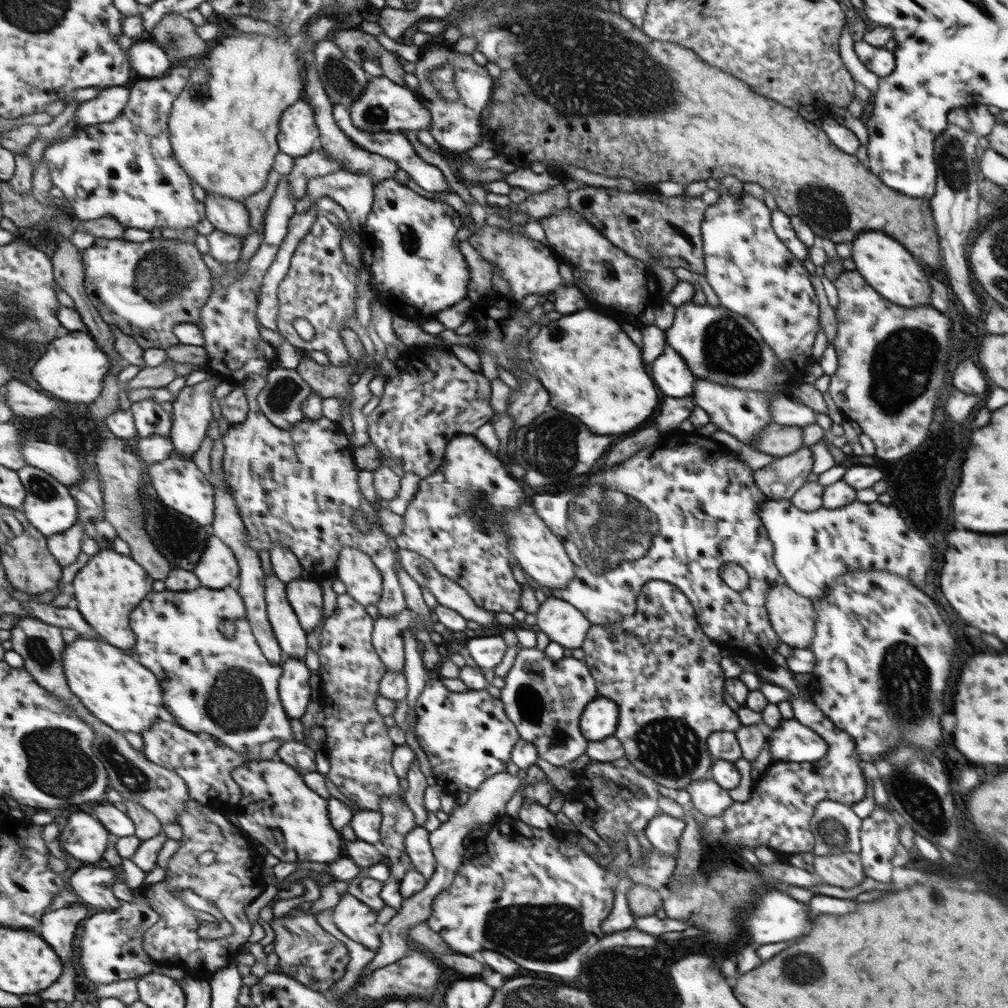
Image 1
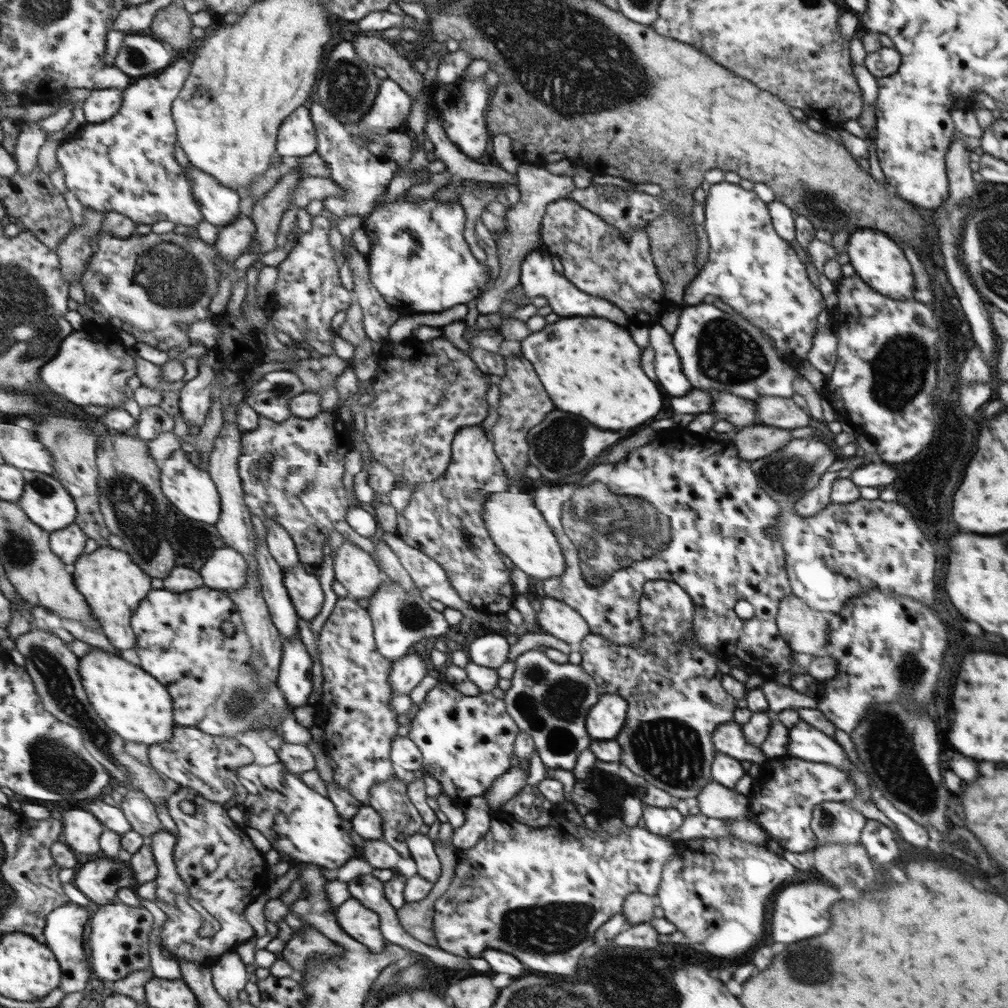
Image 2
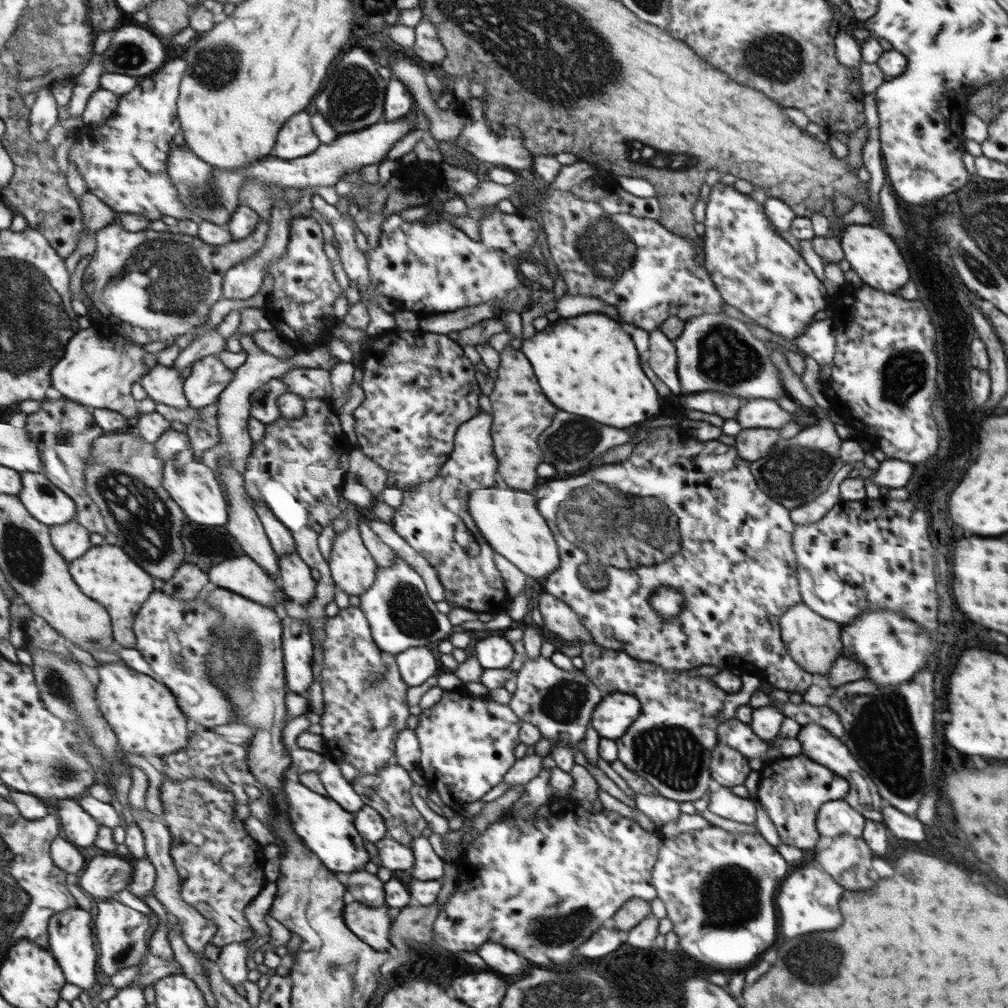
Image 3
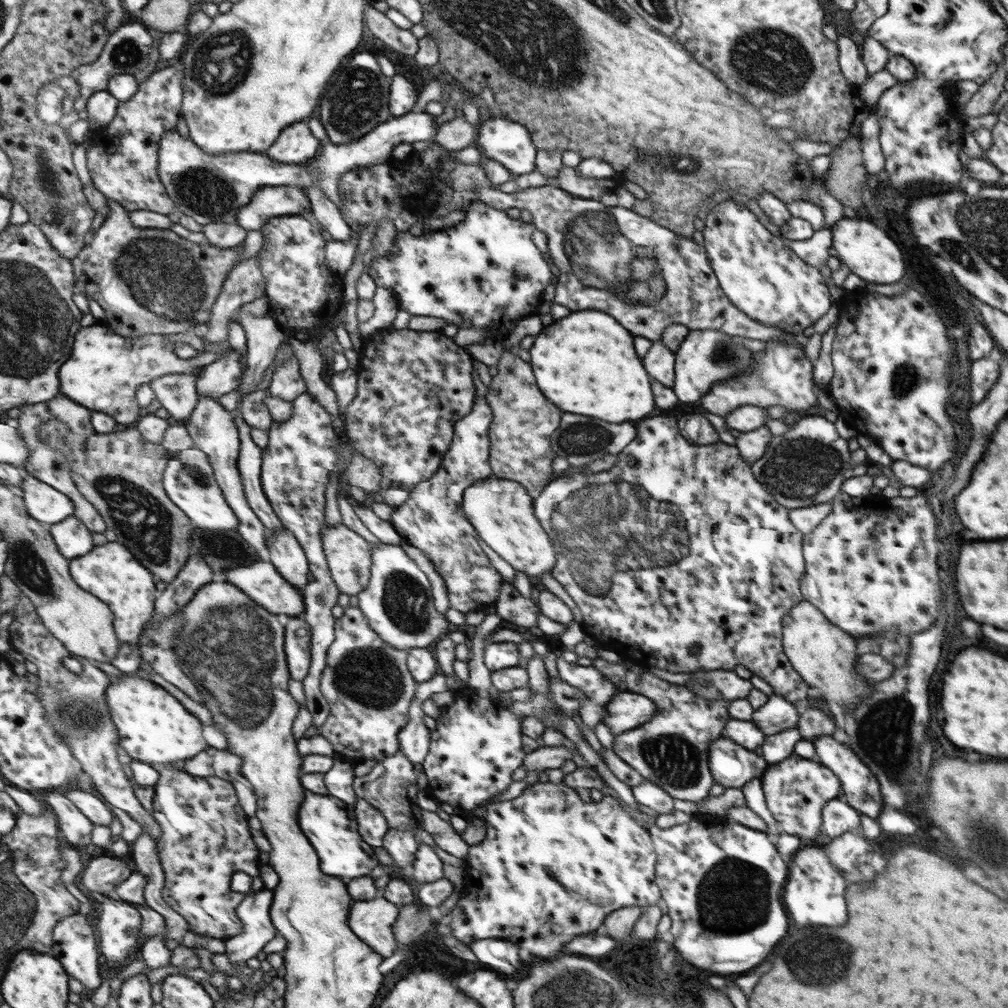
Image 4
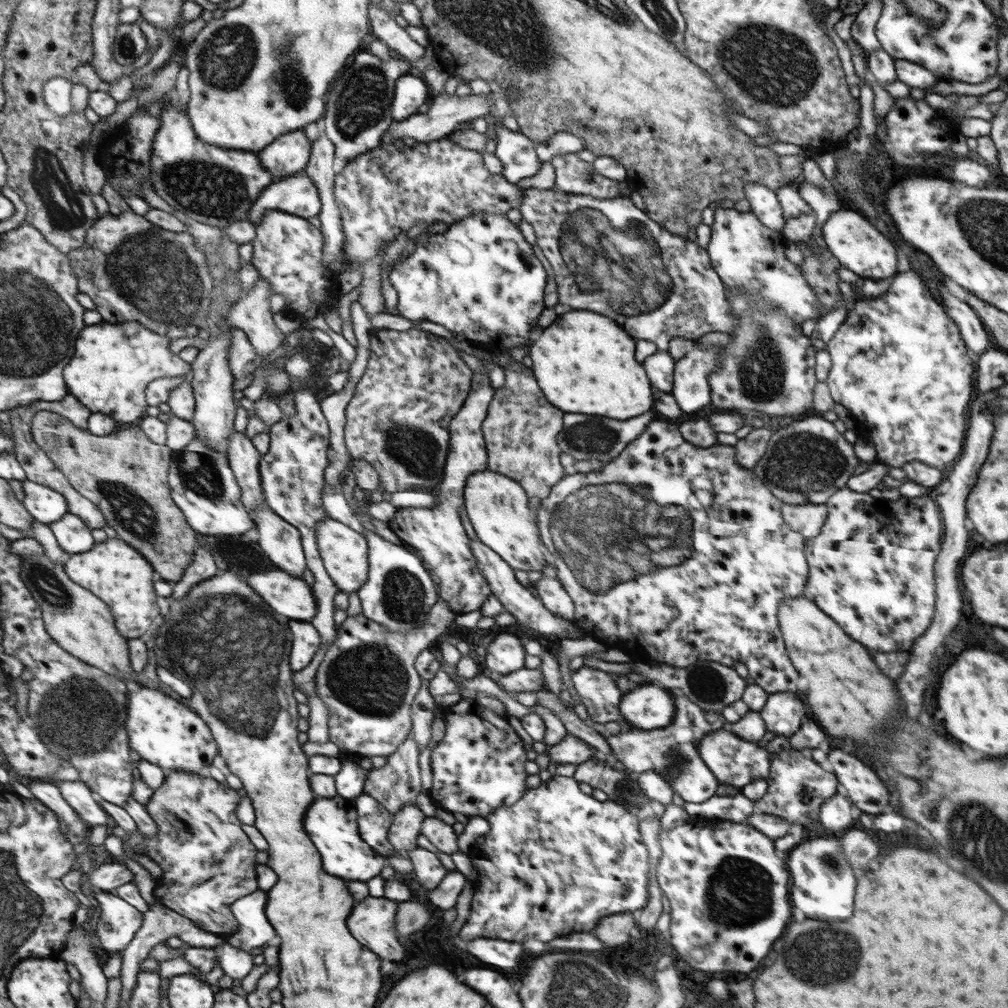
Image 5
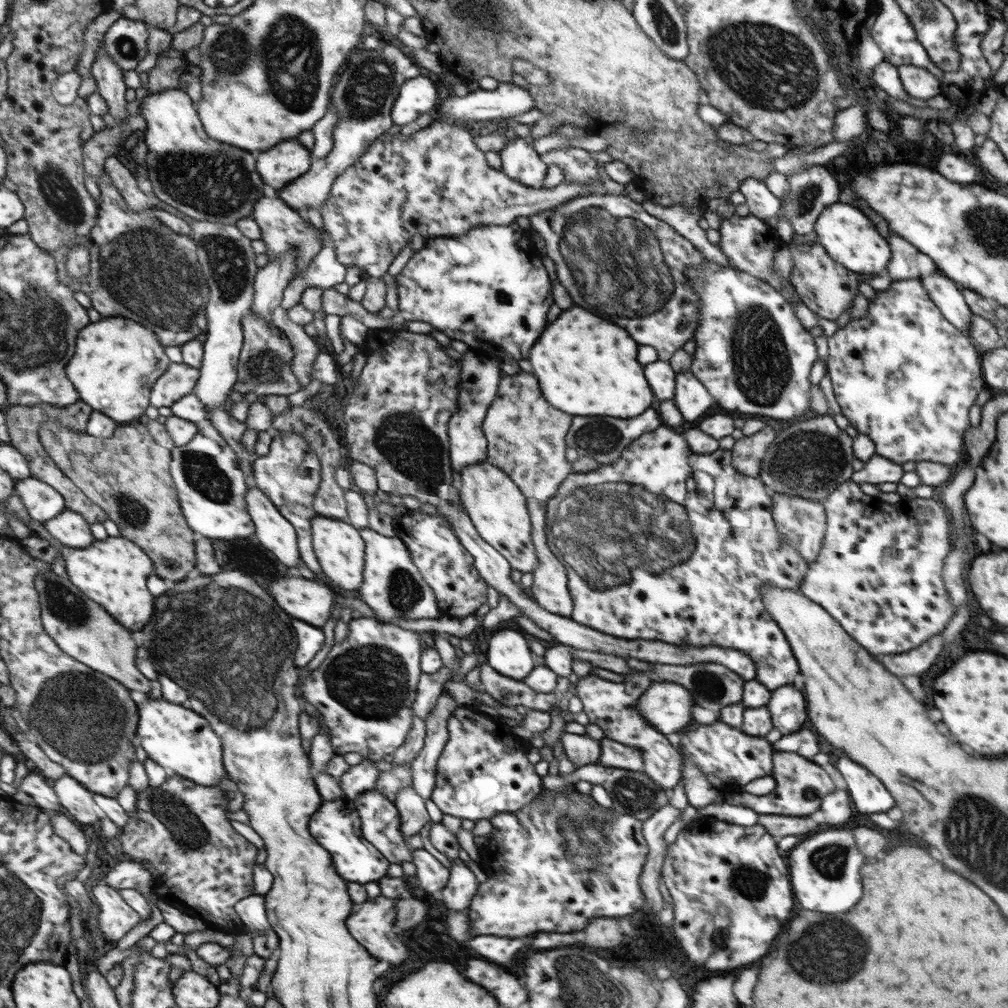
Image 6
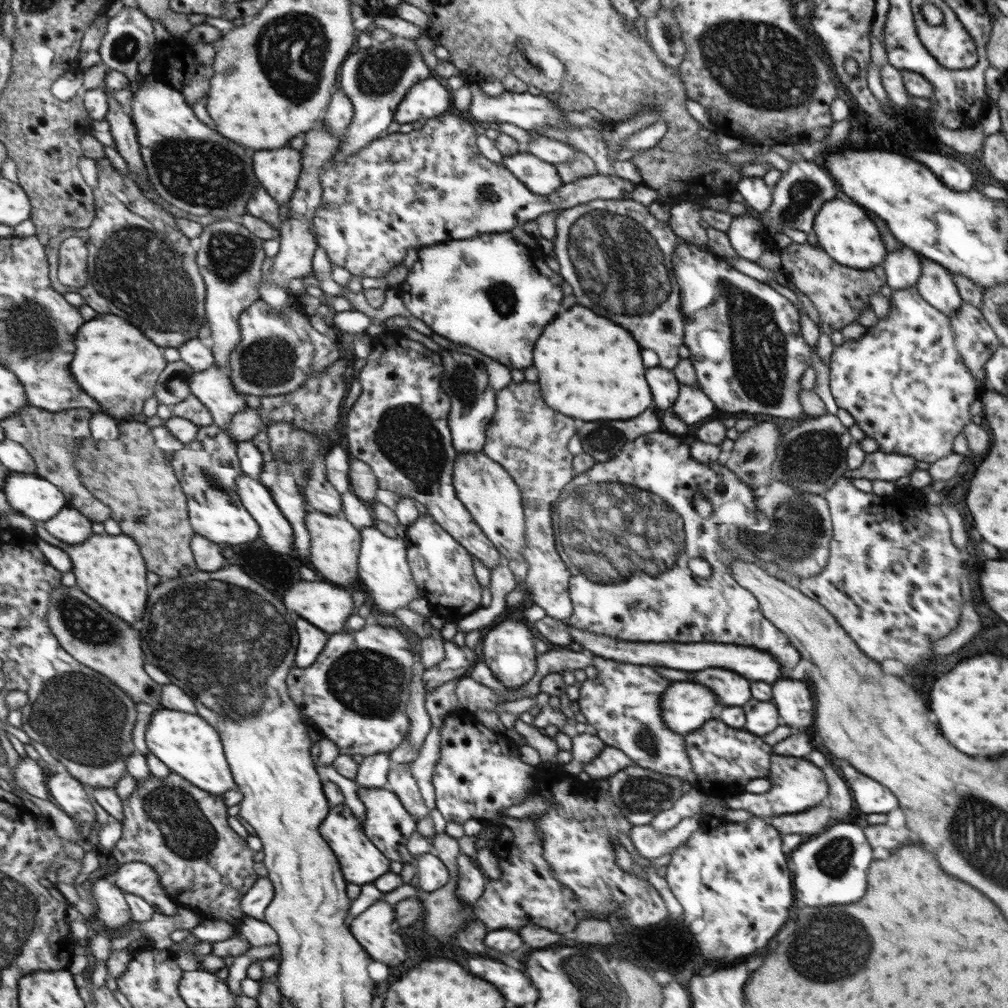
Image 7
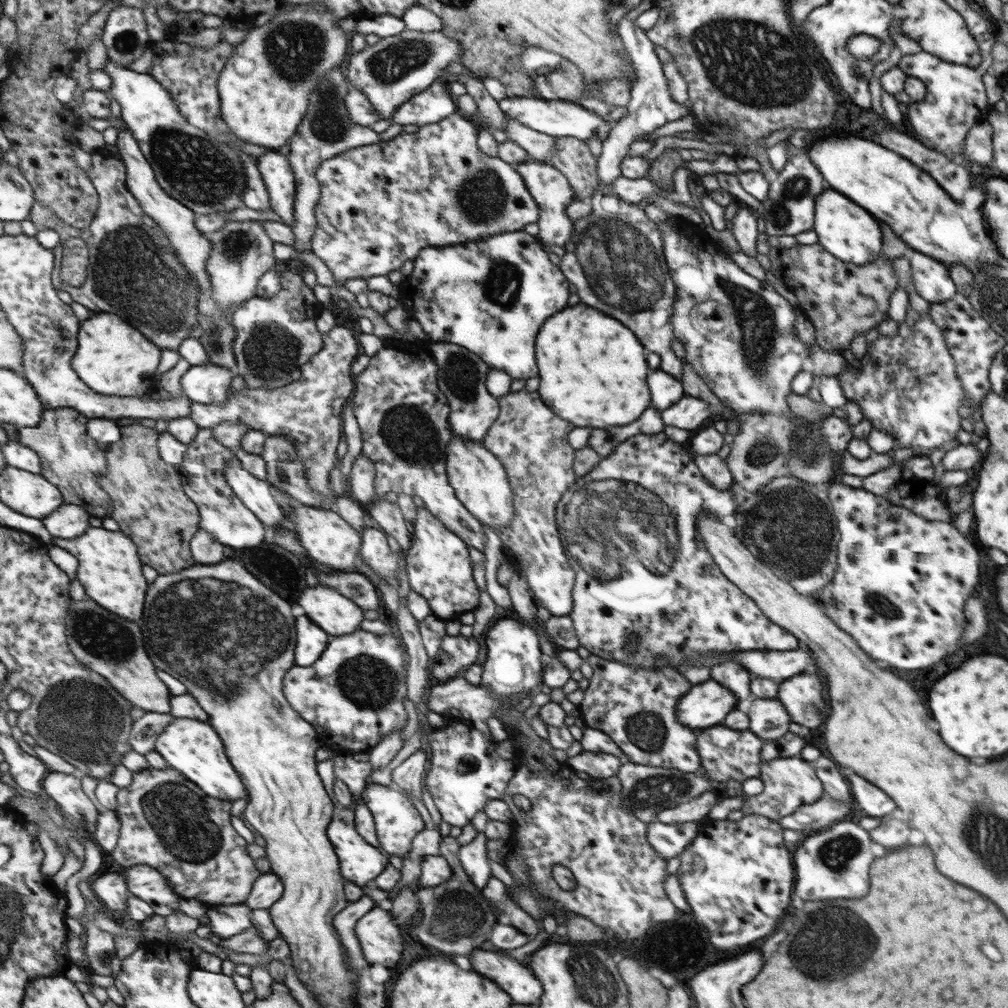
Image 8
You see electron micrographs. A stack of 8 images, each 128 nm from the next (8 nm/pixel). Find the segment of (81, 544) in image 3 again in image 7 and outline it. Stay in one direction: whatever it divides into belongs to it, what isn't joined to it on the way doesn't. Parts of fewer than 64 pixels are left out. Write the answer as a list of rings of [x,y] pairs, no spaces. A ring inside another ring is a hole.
[[[71,506],[55,515],[53,519],[46,520],[46,529],[59,540],[69,544],[81,544],[93,534],[93,524],[82,512]]]

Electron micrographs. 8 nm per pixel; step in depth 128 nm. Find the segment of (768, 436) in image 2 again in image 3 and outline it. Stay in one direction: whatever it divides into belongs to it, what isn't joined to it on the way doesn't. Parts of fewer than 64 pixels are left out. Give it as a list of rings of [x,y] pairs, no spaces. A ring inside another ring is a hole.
[[[743,428],[734,436],[737,453],[748,462],[761,459],[781,436],[775,429]]]

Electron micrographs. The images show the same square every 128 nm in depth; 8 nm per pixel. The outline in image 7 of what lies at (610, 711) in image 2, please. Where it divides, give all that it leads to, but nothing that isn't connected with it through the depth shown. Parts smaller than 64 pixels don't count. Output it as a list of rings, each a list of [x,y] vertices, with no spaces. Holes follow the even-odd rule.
[[[673,682],[662,695],[662,719],[673,732],[685,735],[711,719],[711,710],[716,704],[717,696],[707,686]]]

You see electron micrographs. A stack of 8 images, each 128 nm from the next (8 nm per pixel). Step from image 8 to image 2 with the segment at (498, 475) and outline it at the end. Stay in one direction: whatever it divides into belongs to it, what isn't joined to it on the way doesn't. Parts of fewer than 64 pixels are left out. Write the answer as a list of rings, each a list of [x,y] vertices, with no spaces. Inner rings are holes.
[[[517,489],[491,494],[483,504],[483,521],[499,552],[503,552],[512,566],[526,576],[539,580],[555,579],[563,572],[565,563],[560,546],[535,508],[531,494]]]

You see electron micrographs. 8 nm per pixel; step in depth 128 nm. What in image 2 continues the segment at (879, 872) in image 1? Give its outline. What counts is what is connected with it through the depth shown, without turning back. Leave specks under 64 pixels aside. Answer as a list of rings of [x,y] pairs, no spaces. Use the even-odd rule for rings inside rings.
[[[866,820],[860,832],[859,843],[870,858],[871,866],[876,862],[885,867],[890,862],[895,862],[895,858],[899,858],[894,832],[875,820]]]

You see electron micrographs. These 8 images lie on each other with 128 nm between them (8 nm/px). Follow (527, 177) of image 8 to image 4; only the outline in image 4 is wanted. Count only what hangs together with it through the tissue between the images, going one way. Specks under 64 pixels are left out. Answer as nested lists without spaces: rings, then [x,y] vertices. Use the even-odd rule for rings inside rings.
[[[501,118],[497,121],[485,121],[477,126],[475,147],[479,146],[483,152],[482,159],[489,157],[506,168],[512,175],[519,176],[535,170],[536,148],[533,146],[529,133],[520,124],[509,119]]]

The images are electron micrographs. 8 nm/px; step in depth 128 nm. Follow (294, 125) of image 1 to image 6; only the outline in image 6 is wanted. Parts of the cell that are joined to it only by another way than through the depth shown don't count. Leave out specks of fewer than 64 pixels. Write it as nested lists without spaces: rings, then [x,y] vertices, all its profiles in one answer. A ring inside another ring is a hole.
[[[287,139],[257,153],[259,174],[277,193],[311,168],[311,150],[298,139]]]

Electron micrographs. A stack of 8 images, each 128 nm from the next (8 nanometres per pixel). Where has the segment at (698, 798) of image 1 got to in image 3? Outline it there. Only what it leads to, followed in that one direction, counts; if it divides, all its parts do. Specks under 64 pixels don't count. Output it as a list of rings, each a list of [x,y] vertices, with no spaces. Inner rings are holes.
[[[715,785],[708,797],[707,810],[711,814],[740,824],[754,825],[757,811],[752,800],[735,796],[728,787],[721,785]]]

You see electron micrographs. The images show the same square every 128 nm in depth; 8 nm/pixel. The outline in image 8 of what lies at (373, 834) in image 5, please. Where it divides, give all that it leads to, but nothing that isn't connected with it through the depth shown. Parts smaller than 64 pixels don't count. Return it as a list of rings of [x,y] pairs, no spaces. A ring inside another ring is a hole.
[[[370,782],[361,787],[360,799],[365,803],[371,817],[373,817],[379,848],[383,848],[383,851],[388,852],[391,856],[398,856],[399,858],[406,856],[415,834],[425,828],[411,800],[403,792],[392,786],[377,785]]]

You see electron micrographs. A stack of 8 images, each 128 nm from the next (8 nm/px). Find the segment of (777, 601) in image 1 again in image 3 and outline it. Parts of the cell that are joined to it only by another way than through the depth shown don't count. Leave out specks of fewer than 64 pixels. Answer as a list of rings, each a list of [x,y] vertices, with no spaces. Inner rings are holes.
[[[797,603],[778,620],[785,648],[794,661],[808,674],[828,674],[834,659],[842,654],[841,625],[819,616],[805,603]]]

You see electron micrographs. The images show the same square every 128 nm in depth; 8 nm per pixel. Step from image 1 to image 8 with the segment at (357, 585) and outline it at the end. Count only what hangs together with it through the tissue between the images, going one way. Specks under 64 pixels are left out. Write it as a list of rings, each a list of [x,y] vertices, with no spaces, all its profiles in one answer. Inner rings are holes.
[[[301,505],[294,508],[291,516],[287,516],[290,525],[298,533],[309,556],[323,568],[329,567],[331,571],[355,572],[356,564],[361,558],[359,554],[360,532],[349,521],[345,520],[338,512],[327,508],[319,508],[309,505]]]

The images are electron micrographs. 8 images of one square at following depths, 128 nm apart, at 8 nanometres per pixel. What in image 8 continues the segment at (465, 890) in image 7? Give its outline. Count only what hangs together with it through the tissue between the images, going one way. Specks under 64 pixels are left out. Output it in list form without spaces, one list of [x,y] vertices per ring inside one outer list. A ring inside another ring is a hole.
[[[477,832],[475,838],[469,844],[460,846],[457,853],[465,876],[471,880],[472,886],[479,890],[485,887],[489,878],[492,878],[485,854],[485,840],[483,832]]]

